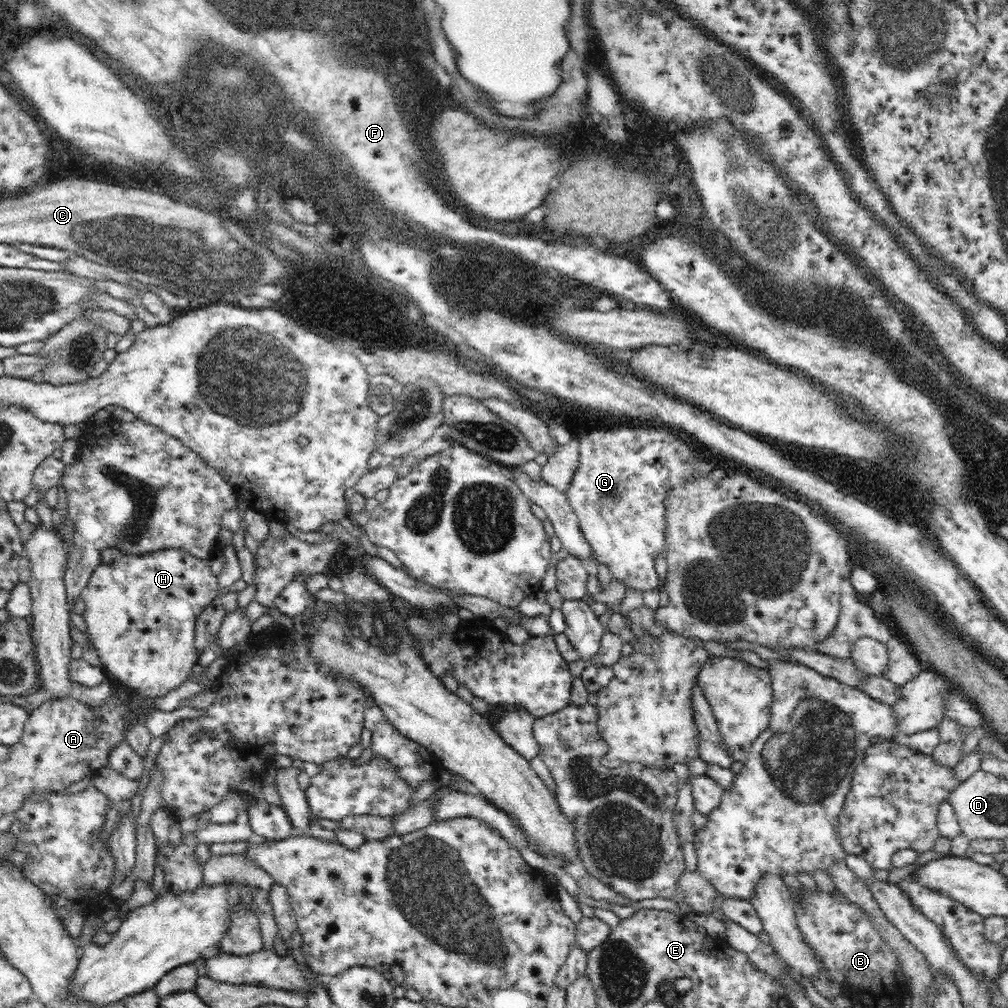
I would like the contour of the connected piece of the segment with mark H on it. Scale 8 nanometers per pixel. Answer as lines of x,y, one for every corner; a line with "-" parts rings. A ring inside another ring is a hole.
178,549
148,553
144,557
123,555
114,563
98,566
81,593
85,601
82,616
87,636
110,679
119,680
140,695
154,699
184,684
194,674
199,657
194,646
196,617
217,598
219,587
208,559
197,559

